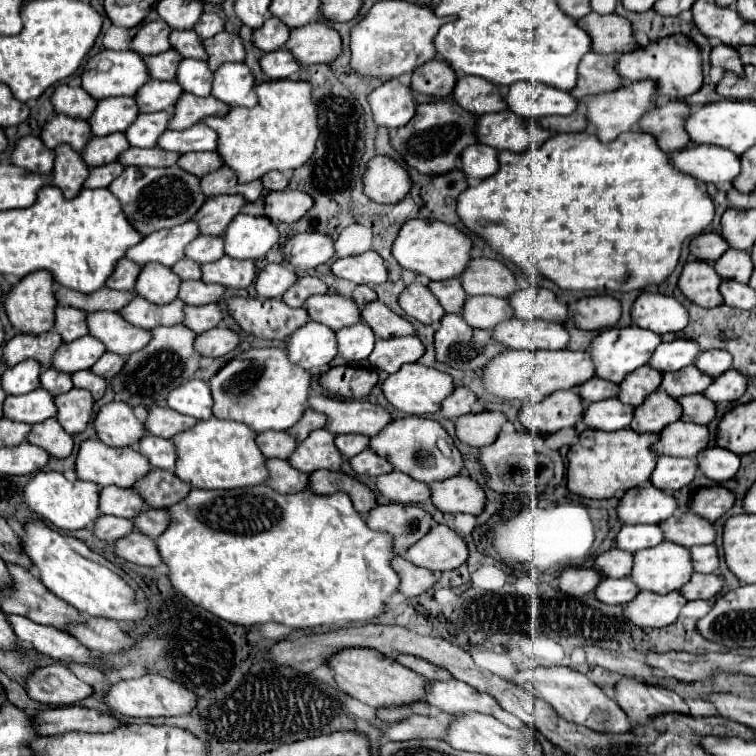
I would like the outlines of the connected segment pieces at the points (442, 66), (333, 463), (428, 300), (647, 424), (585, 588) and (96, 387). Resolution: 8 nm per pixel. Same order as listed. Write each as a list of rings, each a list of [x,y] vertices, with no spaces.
[[[443,59],[427,61],[425,65],[413,71],[411,87],[423,95],[447,97],[453,93],[455,85],[457,85],[457,73]]]
[[[327,429],[313,431],[289,457],[289,463],[303,473],[313,473],[319,469],[339,471],[343,461],[345,457],[335,447],[335,435]]]
[[[413,281],[399,297],[399,305],[405,309],[405,313],[425,325],[441,321],[445,315],[445,309],[439,305],[437,297],[431,295],[427,285]]]
[[[655,391],[643,405],[635,407],[631,429],[637,433],[661,433],[665,425],[679,421],[681,413],[681,405],[673,397],[667,397],[663,391]]]
[[[569,567],[559,577],[559,589],[563,593],[581,597],[581,595],[587,595],[587,593],[593,593],[601,579],[603,579],[603,575],[597,569]]]
[[[77,371],[77,373],[73,373],[73,385],[91,391],[95,401],[99,401],[103,397],[105,389],[107,389],[107,381],[103,377],[99,377],[99,375],[91,373],[91,371]]]

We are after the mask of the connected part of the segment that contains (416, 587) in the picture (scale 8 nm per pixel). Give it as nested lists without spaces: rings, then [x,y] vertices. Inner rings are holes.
[[[395,557],[395,559],[391,561],[391,565],[393,565],[393,569],[399,573],[399,577],[401,577],[399,591],[405,593],[407,597],[421,595],[421,593],[425,593],[427,589],[431,589],[431,587],[437,583],[437,575],[435,575],[431,569],[417,567],[417,565],[409,563],[409,561],[403,559],[403,557]]]

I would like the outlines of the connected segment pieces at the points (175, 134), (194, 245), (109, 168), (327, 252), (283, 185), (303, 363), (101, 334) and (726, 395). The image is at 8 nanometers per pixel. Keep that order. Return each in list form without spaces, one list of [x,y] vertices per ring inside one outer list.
[[[193,125],[185,131],[165,131],[159,137],[159,147],[177,151],[177,153],[189,153],[189,151],[215,151],[217,147],[217,133],[211,131],[207,125]]]
[[[199,235],[195,241],[189,243],[189,247],[185,249],[185,257],[193,259],[197,263],[211,263],[217,261],[219,257],[223,257],[223,237],[207,237],[207,235]]]
[[[119,161],[111,163],[111,165],[101,165],[101,167],[93,167],[89,179],[85,181],[87,189],[97,189],[97,187],[109,187],[111,181],[115,177],[119,177],[123,173],[123,165]]]
[[[299,233],[285,243],[283,255],[287,263],[295,267],[315,269],[317,265],[329,263],[335,257],[335,241],[333,237],[321,233]]]
[[[269,171],[261,177],[261,181],[263,181],[267,191],[283,191],[283,189],[287,189],[287,185],[291,181],[291,175],[281,173],[281,171]]]
[[[309,321],[291,335],[287,353],[291,363],[307,371],[325,367],[337,357],[335,331],[323,323]]]
[[[97,311],[87,315],[89,335],[97,337],[107,351],[129,357],[131,353],[143,349],[147,341],[151,341],[151,333],[129,325],[123,317],[115,311]]]
[[[729,369],[727,373],[715,377],[715,381],[705,389],[705,397],[709,397],[715,403],[721,401],[737,401],[743,397],[743,393],[747,391],[747,377],[743,377],[743,373]]]

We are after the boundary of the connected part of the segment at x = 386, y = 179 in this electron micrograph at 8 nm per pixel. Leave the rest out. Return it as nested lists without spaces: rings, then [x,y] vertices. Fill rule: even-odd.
[[[377,155],[369,161],[363,183],[365,193],[377,203],[399,203],[413,187],[409,173],[393,157],[385,155]]]

